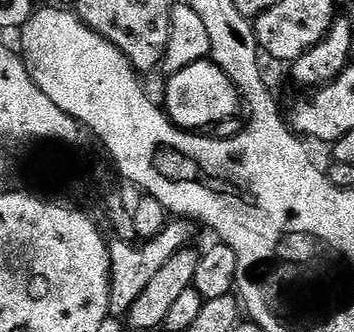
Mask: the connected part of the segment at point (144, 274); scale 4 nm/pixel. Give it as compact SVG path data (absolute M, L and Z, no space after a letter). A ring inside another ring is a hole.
M184 217L174 218L166 223L163 233L144 241L133 242L114 238L109 243L111 257L111 277L109 278L109 314L110 316L128 316L131 305L143 297L143 289L155 278L155 273L175 257L175 253L186 250L193 239L194 224Z

